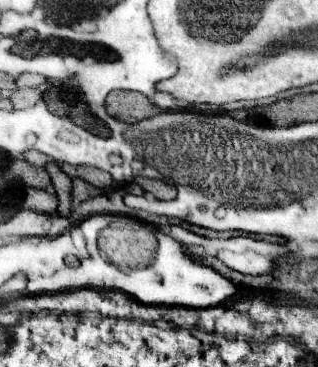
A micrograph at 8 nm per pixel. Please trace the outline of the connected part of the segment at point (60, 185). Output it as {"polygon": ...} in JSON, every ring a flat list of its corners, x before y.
{"polygon":[[49,163,47,173,53,181,53,187,57,191,57,199,59,199,59,215,61,217,69,217,71,215,71,179,59,169,57,163]]}

